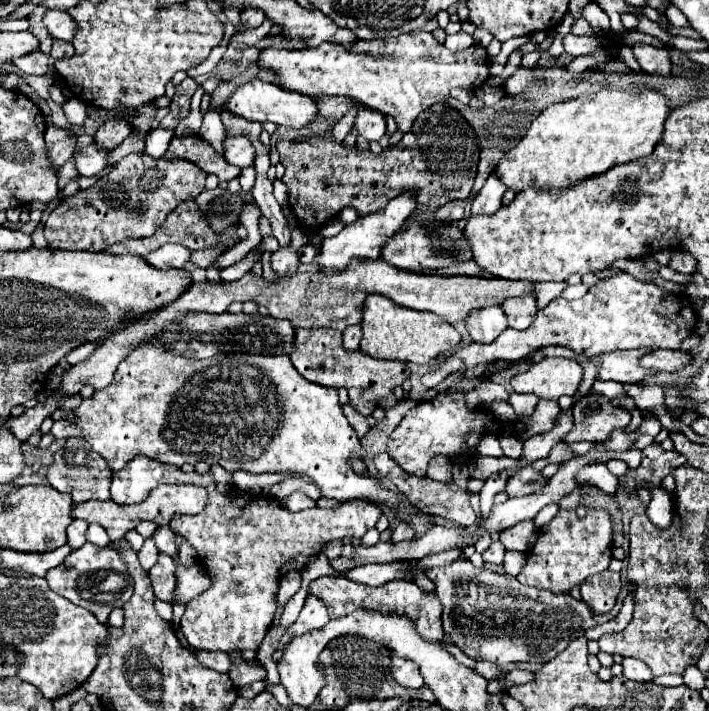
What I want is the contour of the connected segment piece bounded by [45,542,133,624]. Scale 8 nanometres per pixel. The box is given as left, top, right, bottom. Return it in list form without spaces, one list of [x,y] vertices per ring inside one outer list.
[[[89,542],[85,546],[81,546],[79,550],[75,550],[75,554],[67,556],[63,566],[49,570],[45,580],[53,592],[57,592],[59,596],[67,598],[69,602],[73,602],[77,606],[91,610],[97,616],[97,620],[103,624],[107,622],[111,610],[127,604],[133,594],[133,582],[127,574],[127,568],[123,566],[123,560],[119,558],[119,554],[115,554],[109,546],[97,548],[97,546],[91,546]]]

